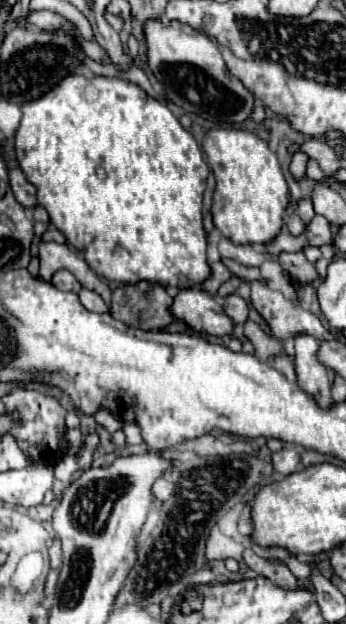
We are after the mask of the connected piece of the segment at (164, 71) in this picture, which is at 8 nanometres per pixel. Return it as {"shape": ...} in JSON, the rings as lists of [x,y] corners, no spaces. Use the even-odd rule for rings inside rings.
{"shape":[[[147,21],[145,39],[149,67],[175,105],[213,123],[235,125],[251,117],[253,93],[229,73],[217,45],[207,35],[179,21]]]}

